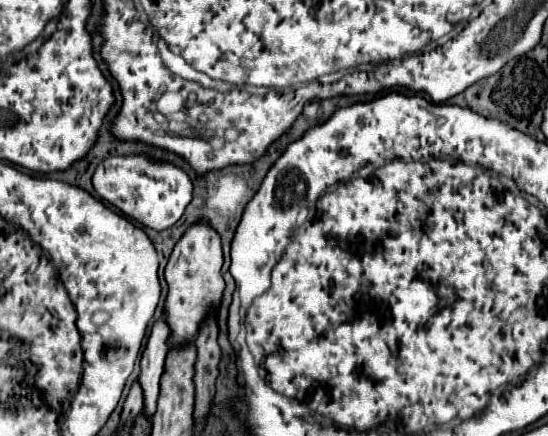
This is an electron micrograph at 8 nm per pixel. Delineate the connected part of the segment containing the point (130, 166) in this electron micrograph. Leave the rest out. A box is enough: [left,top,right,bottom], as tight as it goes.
[93,155,193,231]

